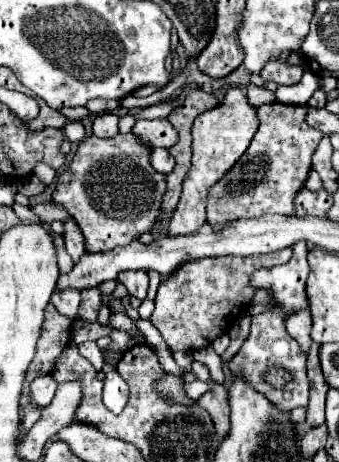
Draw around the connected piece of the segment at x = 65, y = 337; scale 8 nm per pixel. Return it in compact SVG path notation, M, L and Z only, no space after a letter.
M48 304L44 314L44 328L42 336L36 346L36 356L28 368L28 376L22 388L22 408L30 404L30 384L34 378L50 374L56 360L62 356L62 350L70 344L72 338L72 320L64 318L60 312L56 312L54 304Z

